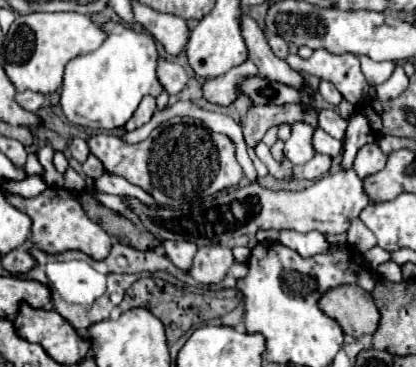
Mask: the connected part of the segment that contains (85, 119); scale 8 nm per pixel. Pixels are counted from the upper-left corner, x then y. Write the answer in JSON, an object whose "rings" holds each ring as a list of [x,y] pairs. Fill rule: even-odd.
{"rings":[[[113,21],[103,23],[101,29],[107,33],[103,45],[67,63],[61,87],[61,107],[65,117],[75,125],[113,131],[129,121],[145,95],[157,97],[163,87],[155,75],[157,45],[149,33]]]}

